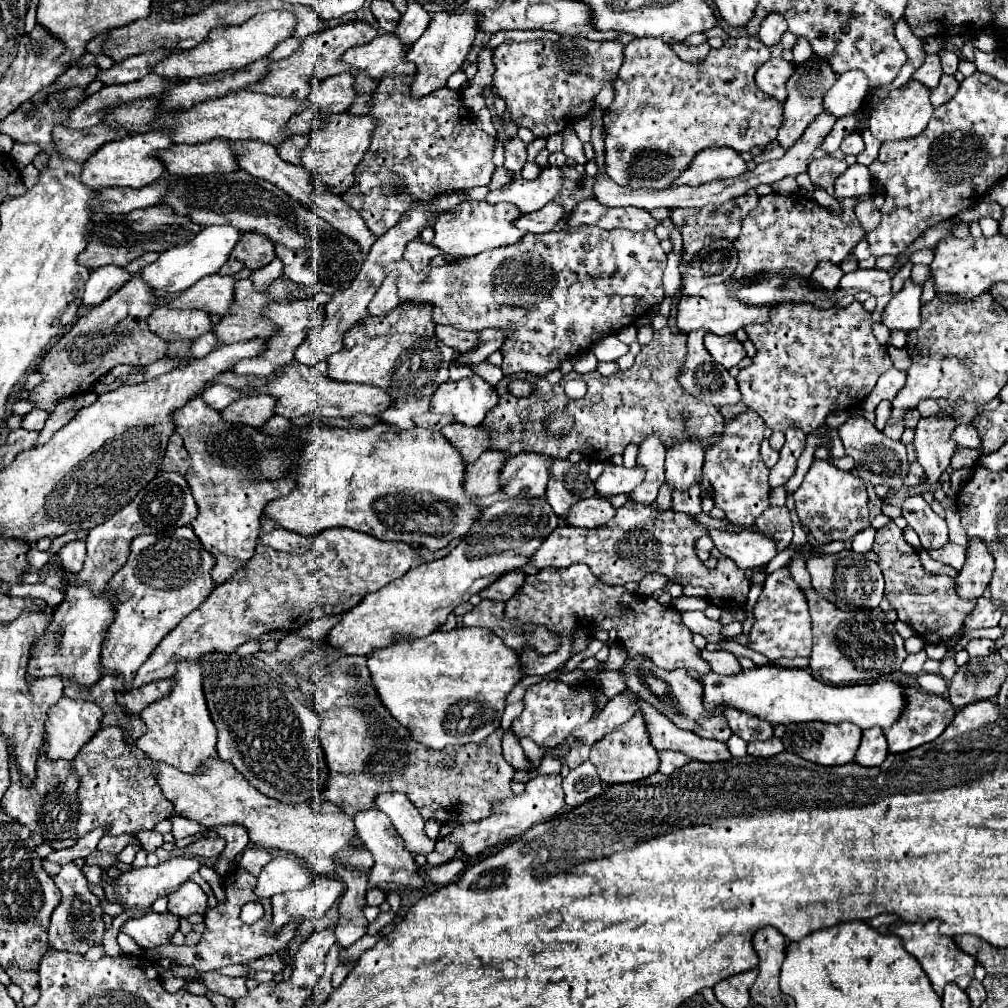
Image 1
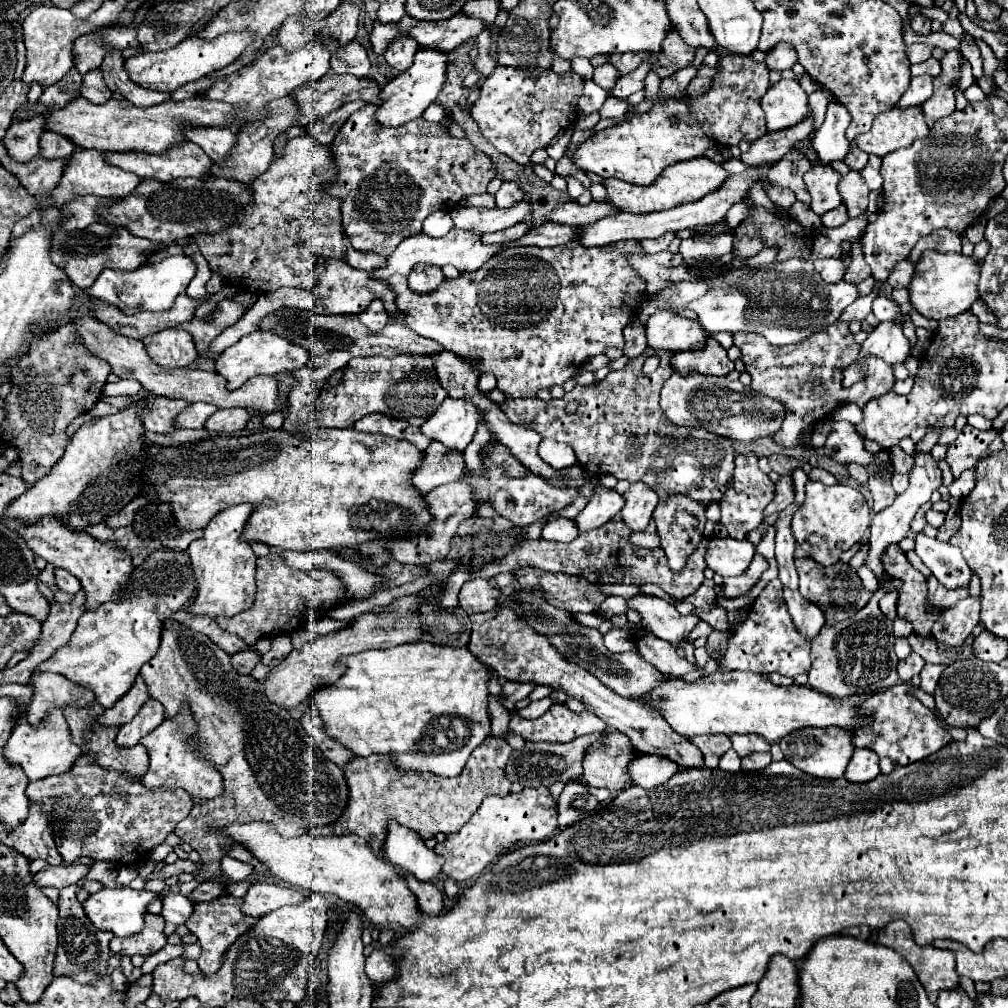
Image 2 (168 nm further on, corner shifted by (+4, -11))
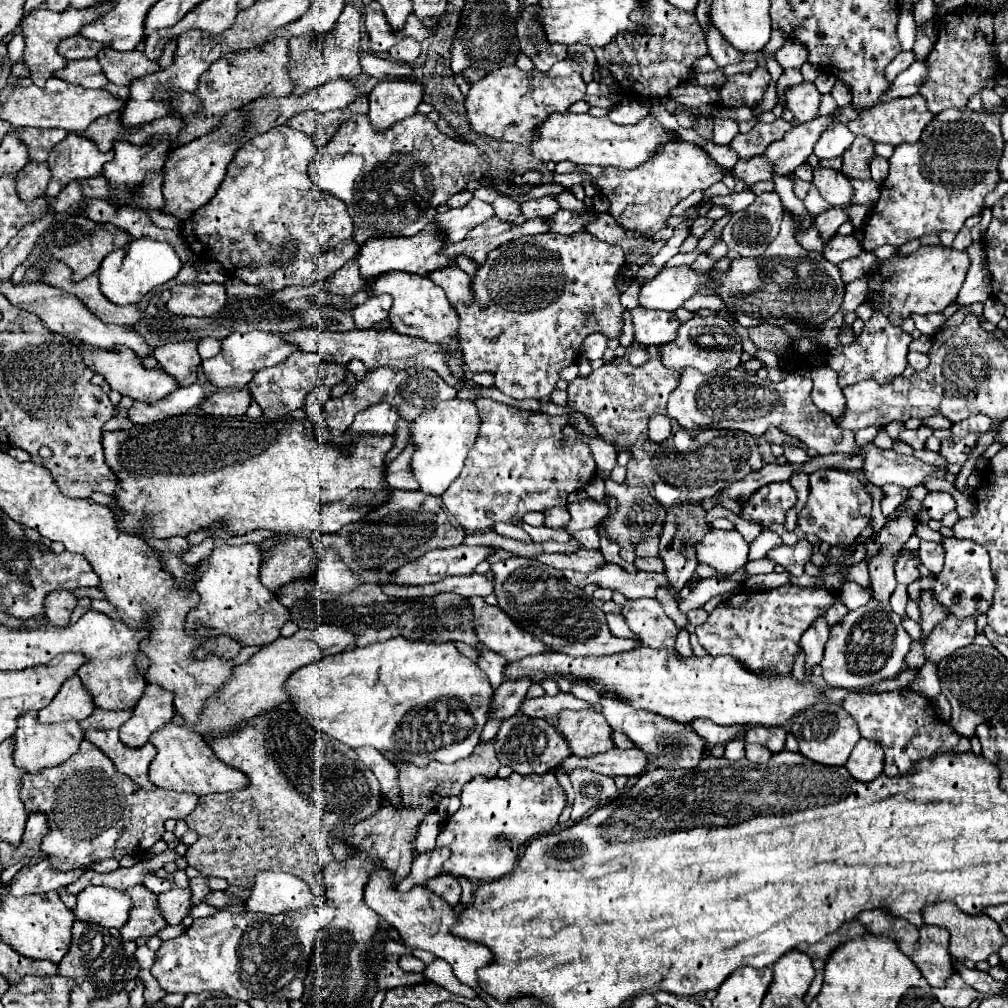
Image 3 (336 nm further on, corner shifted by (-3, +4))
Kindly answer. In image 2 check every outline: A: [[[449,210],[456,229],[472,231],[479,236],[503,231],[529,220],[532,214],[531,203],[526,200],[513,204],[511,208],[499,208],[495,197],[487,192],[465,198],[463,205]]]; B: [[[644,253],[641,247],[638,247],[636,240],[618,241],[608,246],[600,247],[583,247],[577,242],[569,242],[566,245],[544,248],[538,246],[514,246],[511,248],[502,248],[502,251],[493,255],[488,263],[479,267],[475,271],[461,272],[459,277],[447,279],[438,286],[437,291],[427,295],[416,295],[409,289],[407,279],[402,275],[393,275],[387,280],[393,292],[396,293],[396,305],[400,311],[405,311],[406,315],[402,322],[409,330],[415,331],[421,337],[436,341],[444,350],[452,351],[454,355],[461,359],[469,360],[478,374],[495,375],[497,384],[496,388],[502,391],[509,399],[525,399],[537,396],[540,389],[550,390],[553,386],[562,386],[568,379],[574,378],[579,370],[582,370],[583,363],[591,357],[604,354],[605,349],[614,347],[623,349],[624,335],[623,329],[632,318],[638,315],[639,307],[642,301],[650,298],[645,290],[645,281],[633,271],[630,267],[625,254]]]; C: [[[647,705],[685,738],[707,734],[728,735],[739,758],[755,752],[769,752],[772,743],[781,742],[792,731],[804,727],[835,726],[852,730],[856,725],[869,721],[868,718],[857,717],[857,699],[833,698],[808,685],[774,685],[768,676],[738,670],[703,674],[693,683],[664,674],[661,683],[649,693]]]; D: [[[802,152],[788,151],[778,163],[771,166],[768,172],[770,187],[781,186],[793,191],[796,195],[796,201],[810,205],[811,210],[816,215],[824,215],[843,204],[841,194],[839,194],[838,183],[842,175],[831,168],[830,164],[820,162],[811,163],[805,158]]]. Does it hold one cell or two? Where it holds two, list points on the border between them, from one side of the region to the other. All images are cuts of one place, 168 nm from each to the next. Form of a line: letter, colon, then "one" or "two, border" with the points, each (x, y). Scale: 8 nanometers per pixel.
A: two, border (463, 205), (483, 206), (486, 208), (496, 206)
B: one
C: two, border (730, 737), (738, 733), (752, 733), (764, 738), (770, 744)
D: two, border (813, 163), (803, 175), (803, 182), (809, 193), (810, 204)

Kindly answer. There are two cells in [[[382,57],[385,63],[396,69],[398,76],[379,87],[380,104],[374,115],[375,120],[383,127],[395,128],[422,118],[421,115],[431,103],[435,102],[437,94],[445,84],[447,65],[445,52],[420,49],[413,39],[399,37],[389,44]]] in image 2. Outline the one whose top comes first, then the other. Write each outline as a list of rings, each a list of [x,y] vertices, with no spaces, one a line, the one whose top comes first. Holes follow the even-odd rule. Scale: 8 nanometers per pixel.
[[[399,37],[394,39],[382,55],[384,62],[395,68],[397,73],[405,72],[413,65],[414,55],[420,50],[416,41]]]
[[[432,49],[417,50],[413,65],[407,71],[398,73],[398,76],[379,87],[380,104],[376,115],[374,115],[377,123],[383,127],[395,128],[417,118],[422,118],[421,115],[431,103],[435,102],[437,94],[445,84],[446,65],[445,52],[433,51]]]

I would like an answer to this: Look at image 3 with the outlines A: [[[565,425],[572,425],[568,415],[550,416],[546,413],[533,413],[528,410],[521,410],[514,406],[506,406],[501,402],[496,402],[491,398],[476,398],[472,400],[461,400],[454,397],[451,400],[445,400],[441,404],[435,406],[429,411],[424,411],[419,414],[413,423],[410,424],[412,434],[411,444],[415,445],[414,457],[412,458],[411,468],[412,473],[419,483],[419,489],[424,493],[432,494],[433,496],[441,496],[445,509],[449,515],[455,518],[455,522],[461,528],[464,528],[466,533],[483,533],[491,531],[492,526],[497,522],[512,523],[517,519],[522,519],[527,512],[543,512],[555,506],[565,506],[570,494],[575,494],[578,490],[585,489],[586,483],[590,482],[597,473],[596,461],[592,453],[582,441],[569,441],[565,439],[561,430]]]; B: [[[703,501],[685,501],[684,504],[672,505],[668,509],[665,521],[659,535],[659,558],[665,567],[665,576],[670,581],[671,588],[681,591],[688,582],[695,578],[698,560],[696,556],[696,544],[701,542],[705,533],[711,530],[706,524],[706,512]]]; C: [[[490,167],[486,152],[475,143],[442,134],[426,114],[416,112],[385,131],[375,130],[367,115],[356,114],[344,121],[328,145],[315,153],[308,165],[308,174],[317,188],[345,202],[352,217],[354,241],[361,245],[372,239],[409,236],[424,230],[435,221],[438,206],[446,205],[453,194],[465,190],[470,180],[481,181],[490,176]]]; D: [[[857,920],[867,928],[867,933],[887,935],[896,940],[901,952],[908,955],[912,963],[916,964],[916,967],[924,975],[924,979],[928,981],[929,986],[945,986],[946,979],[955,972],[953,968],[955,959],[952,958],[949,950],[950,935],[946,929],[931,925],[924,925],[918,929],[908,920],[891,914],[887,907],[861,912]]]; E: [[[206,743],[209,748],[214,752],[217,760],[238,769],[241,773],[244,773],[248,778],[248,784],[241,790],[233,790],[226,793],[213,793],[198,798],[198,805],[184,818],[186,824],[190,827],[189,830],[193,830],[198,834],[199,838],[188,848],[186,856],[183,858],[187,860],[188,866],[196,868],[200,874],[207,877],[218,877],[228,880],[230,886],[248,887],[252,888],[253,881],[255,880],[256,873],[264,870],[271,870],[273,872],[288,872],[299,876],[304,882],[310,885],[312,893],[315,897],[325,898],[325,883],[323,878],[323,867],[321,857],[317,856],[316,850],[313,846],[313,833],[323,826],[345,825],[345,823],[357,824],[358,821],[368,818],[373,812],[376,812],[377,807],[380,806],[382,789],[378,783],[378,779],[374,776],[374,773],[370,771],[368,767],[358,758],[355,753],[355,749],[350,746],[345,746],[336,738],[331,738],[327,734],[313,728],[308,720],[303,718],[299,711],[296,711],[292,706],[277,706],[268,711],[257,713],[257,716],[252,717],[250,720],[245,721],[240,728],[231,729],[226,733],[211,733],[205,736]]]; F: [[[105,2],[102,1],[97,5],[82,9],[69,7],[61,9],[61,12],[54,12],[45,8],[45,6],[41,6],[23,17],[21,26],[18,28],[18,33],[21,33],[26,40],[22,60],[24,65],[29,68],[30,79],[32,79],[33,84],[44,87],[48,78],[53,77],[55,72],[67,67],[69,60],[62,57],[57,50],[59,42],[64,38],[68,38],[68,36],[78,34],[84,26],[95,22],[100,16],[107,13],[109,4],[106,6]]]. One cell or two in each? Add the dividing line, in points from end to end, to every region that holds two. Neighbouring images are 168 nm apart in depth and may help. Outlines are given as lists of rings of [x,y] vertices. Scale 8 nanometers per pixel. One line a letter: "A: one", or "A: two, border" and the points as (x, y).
A: two, border (475, 402), (481, 421), (477, 437), (467, 451), (467, 456), (459, 473), (441, 495)
B: one
C: one
D: one
E: one
F: one

